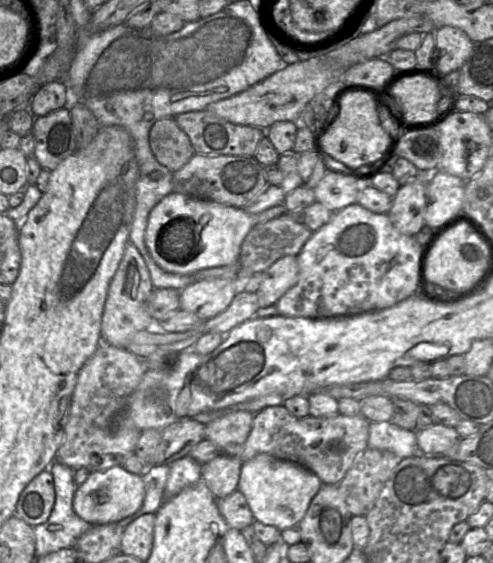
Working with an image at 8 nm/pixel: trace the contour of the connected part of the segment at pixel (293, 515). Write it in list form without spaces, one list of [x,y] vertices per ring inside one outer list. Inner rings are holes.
[[[261,453],[253,458],[243,461],[240,471],[238,490],[245,496],[255,521],[269,526],[274,526],[280,532],[299,524],[307,508],[322,485],[317,475],[304,466],[275,458],[269,454]]]

